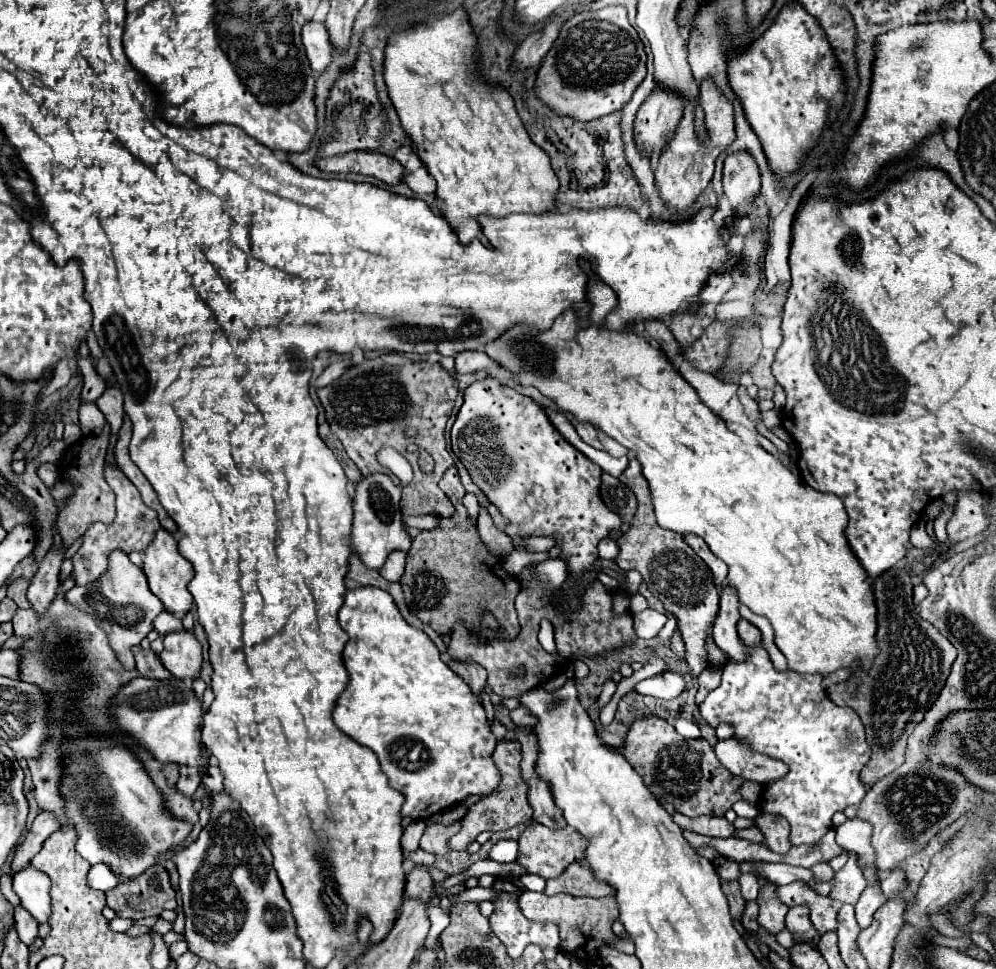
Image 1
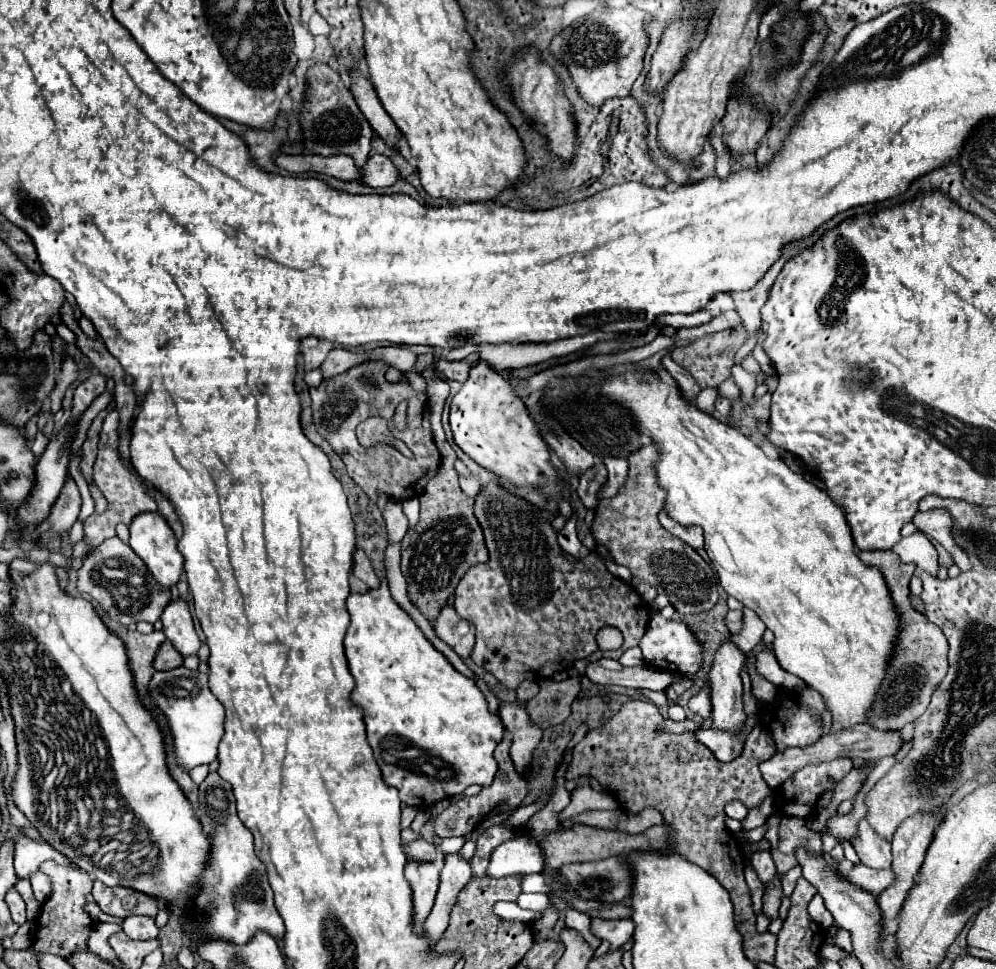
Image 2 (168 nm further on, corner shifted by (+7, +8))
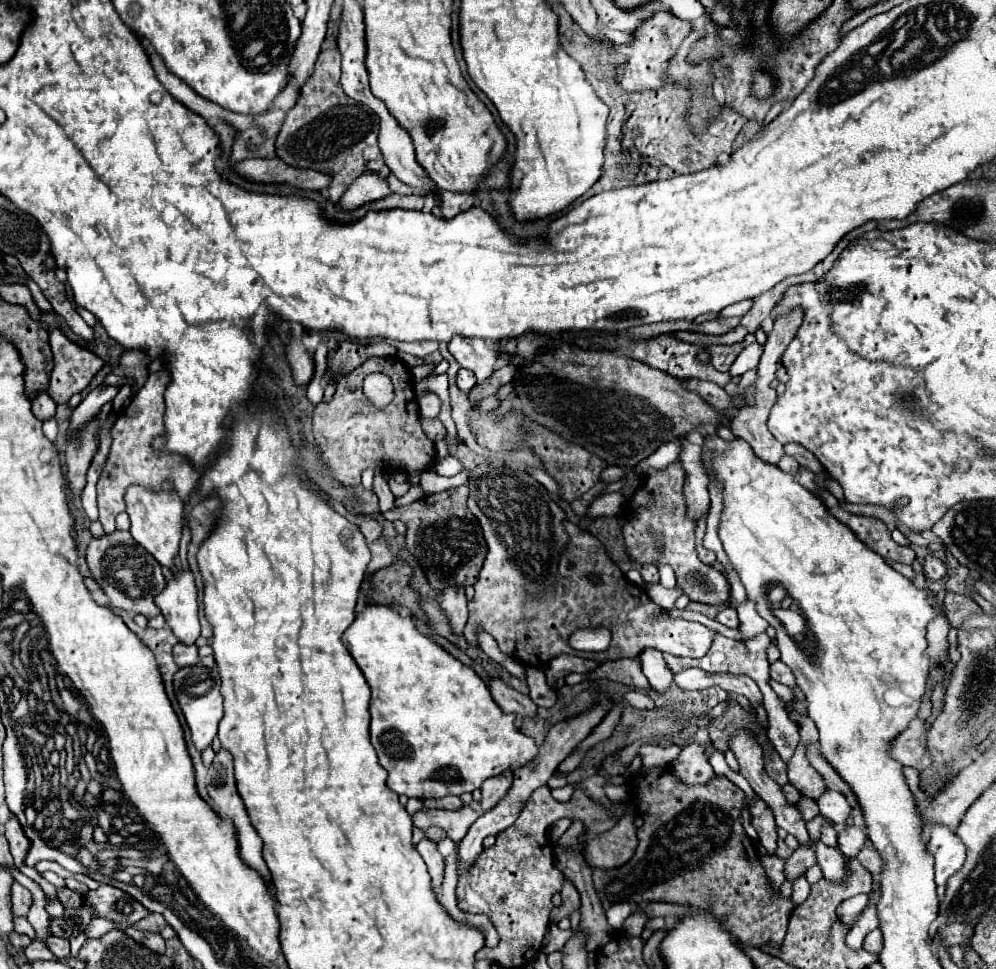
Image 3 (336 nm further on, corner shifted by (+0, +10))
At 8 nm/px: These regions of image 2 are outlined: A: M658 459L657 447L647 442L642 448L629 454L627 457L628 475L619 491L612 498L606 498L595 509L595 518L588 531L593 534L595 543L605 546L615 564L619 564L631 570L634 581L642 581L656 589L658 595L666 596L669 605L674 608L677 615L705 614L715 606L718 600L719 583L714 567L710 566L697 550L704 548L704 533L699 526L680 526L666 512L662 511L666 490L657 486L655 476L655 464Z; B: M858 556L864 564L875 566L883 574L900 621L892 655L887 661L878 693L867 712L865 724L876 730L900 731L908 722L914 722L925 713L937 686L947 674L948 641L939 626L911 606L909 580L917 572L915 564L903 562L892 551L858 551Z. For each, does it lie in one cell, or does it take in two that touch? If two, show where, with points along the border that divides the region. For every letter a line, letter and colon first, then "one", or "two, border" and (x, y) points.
A: two, border (662, 511), (657, 516), (662, 527), (682, 539), (695, 551)
B: one

